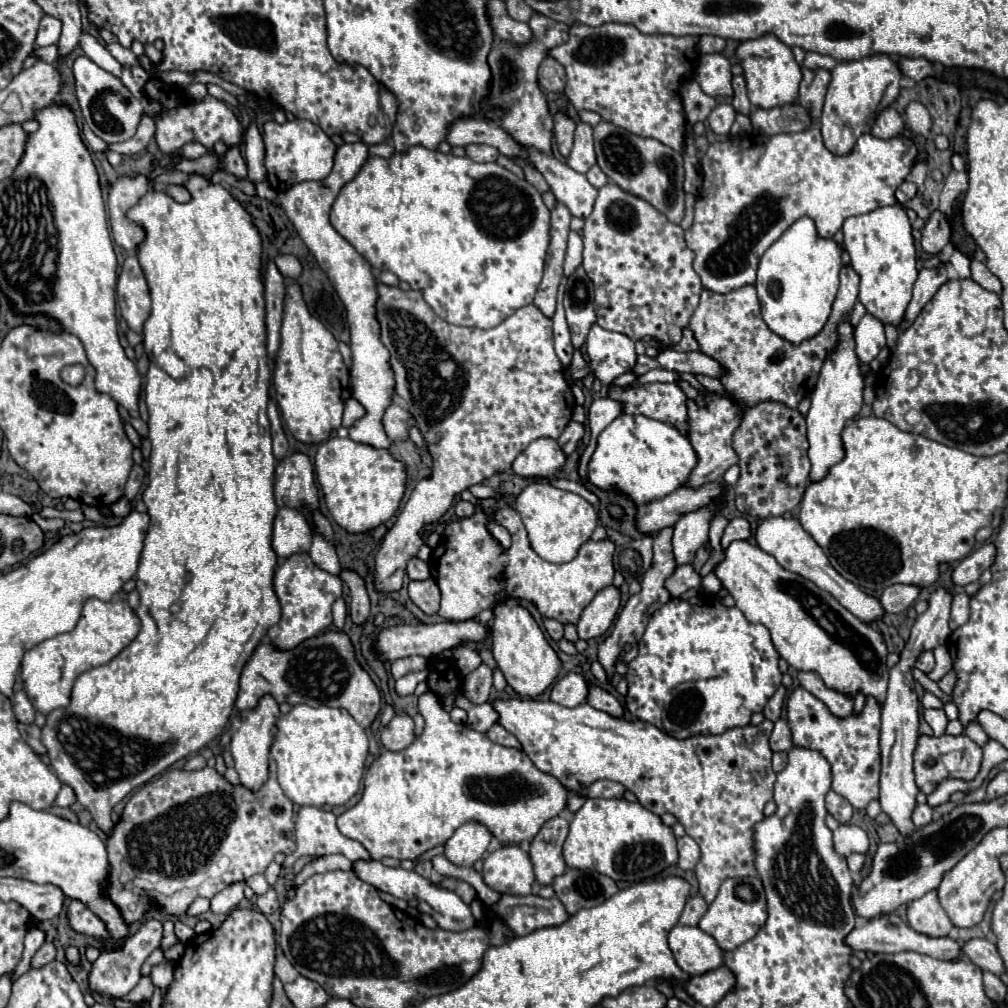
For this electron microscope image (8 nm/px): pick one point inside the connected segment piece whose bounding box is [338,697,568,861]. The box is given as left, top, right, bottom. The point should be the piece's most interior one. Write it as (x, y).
(413, 800)

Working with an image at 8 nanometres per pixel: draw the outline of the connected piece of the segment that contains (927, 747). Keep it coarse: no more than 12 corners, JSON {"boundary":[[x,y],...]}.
{"boundary":[[964,733],[918,735],[916,785],[972,781],[982,749]]}

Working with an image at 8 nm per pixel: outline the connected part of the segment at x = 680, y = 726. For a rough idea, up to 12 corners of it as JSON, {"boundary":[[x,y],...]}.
{"boundary":[[706,595],[652,615],[626,707],[676,739],[780,687],[768,629]]}

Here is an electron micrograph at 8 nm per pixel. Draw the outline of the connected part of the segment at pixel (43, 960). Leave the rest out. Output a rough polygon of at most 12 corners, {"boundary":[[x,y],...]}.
{"boundary":[[52,941],[36,951],[32,967],[44,967],[56,957]]}

